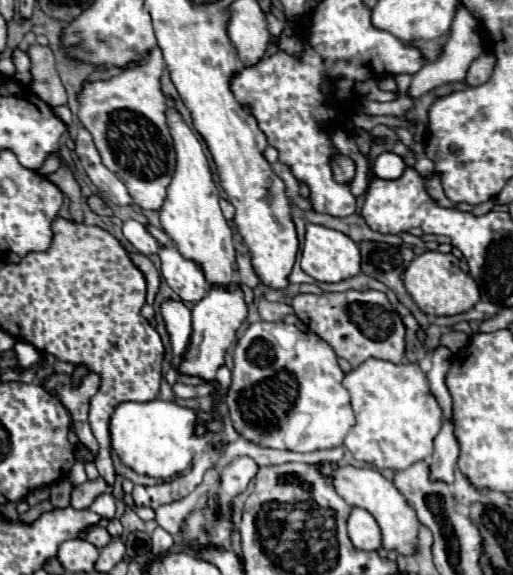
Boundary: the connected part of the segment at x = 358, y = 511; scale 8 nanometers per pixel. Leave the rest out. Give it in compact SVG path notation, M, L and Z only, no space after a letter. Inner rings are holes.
M353 507L349 521L349 539L361 551L377 551L381 547L381 531L373 515L361 507Z

